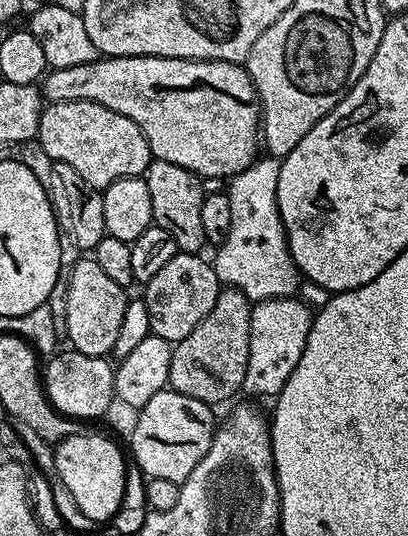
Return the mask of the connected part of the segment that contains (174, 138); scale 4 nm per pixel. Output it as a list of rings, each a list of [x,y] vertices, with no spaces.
[[[107,56],[87,62],[83,66],[63,66],[46,71],[43,77],[43,96],[51,104],[55,102],[79,102],[80,100],[99,102],[99,106],[107,106],[111,110],[123,114],[123,118],[131,118],[131,122],[135,122],[135,126],[139,126],[139,130],[143,130],[143,138],[147,138],[149,155],[153,160],[175,162],[175,166],[183,166],[183,170],[191,170],[196,176],[202,178],[208,178],[208,176],[232,178],[235,174],[247,170],[247,166],[251,166],[259,156],[261,105],[257,102],[255,86],[241,64],[232,64],[222,60],[168,60],[162,56]]]

